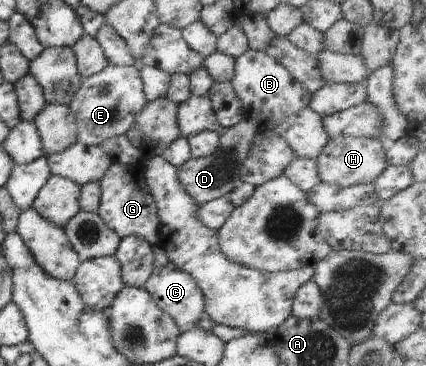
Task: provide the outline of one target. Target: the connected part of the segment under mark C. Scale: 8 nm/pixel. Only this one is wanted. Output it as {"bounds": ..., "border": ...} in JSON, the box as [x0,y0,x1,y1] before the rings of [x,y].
{"bounds":[144,245,206,333],"border":[[[155,245],[152,250],[154,251],[154,270],[144,288],[151,294],[163,314],[173,318],[173,322],[179,327],[181,333],[199,328],[199,321],[206,316],[206,313],[202,292],[197,288],[193,277],[177,269],[171,261],[167,260],[167,255],[161,246]]]}

